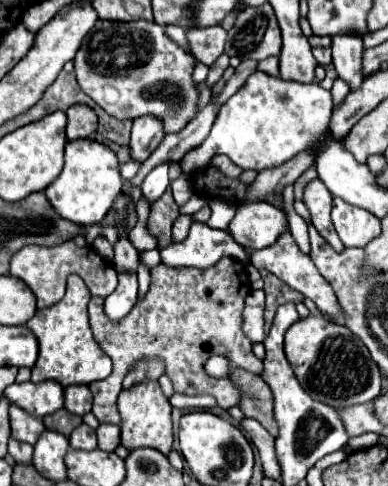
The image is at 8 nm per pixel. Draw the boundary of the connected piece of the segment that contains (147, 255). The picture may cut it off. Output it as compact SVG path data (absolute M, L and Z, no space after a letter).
M150 249L150 251L142 251L140 253L140 261L148 267L148 269L152 269L152 267L156 267L158 263L160 263L160 253L158 253L158 249Z

